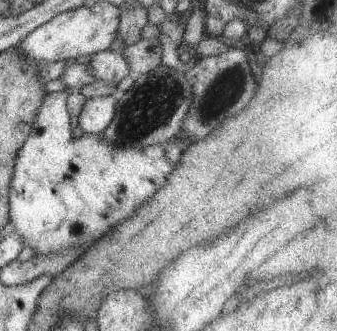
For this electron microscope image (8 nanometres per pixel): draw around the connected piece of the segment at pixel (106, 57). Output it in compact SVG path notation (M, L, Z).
M106 49L92 54L90 60L89 71L93 77L108 83L118 83L129 73L128 63L125 61L124 55L116 51Z

